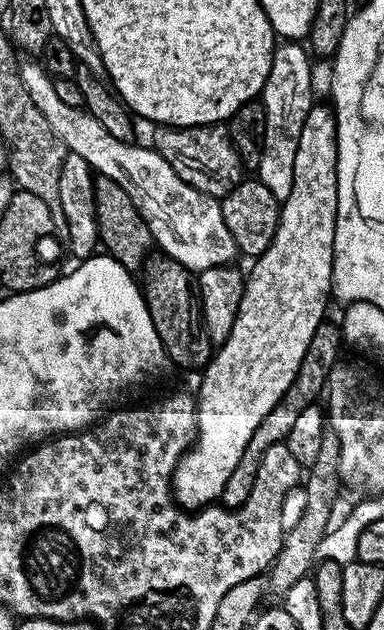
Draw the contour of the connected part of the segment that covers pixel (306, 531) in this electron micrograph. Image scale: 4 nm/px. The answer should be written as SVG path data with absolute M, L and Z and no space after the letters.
M326 429L323 433L321 451L317 454L317 460L306 471L303 484L306 493L305 512L302 513L301 520L298 521L294 529L285 532L283 545L268 571L269 594L272 597L276 596L276 599L282 599L298 580L307 578L315 566L317 545L321 543L322 537L330 529L335 516L332 506L334 501L342 495L340 461L341 446L338 442L338 435L331 429Z

